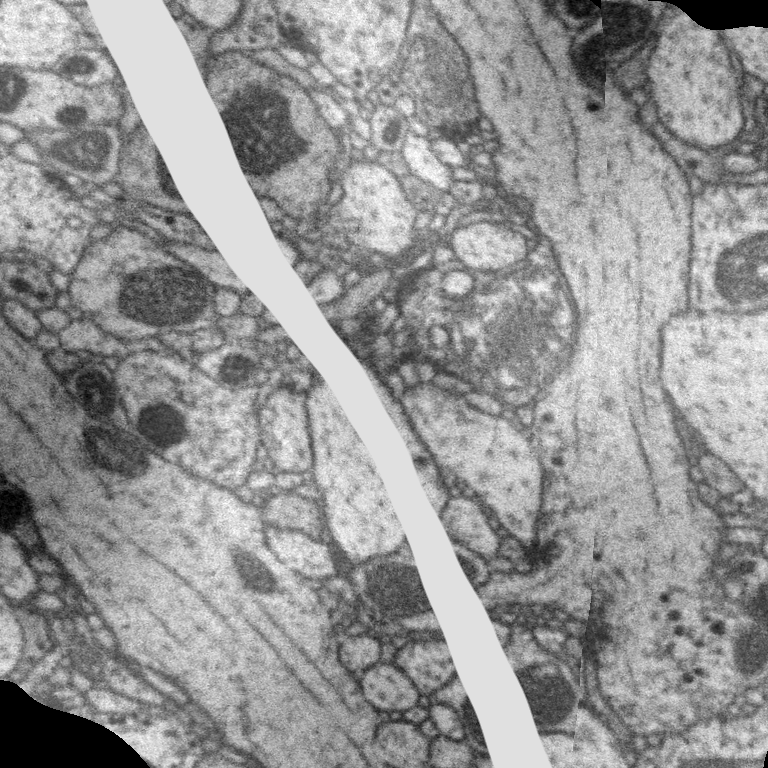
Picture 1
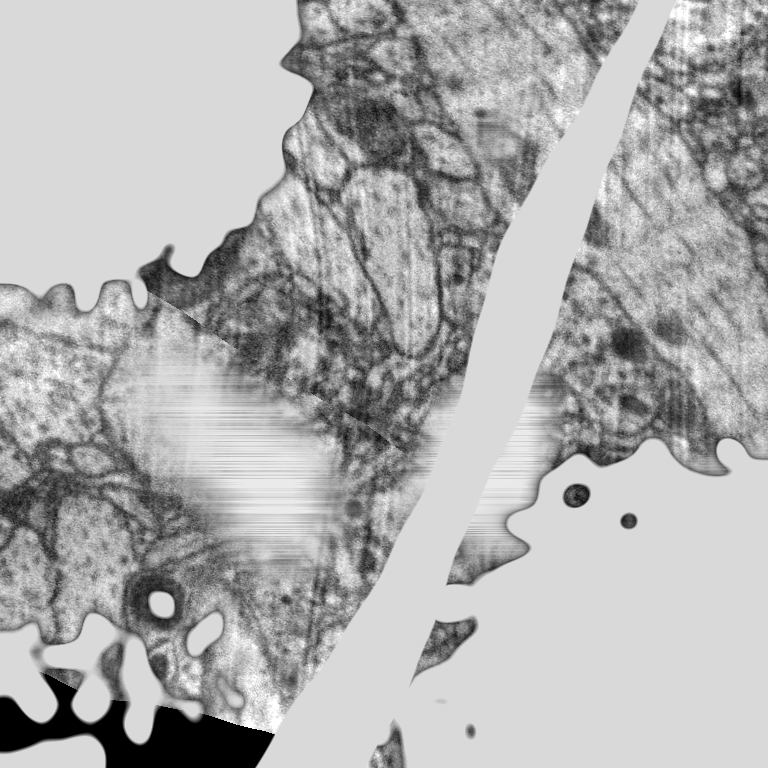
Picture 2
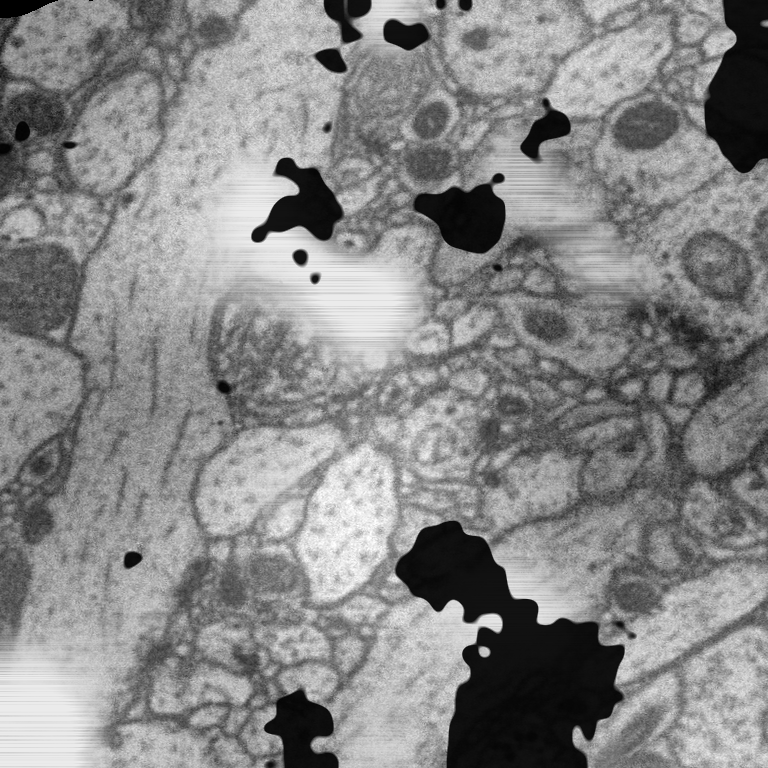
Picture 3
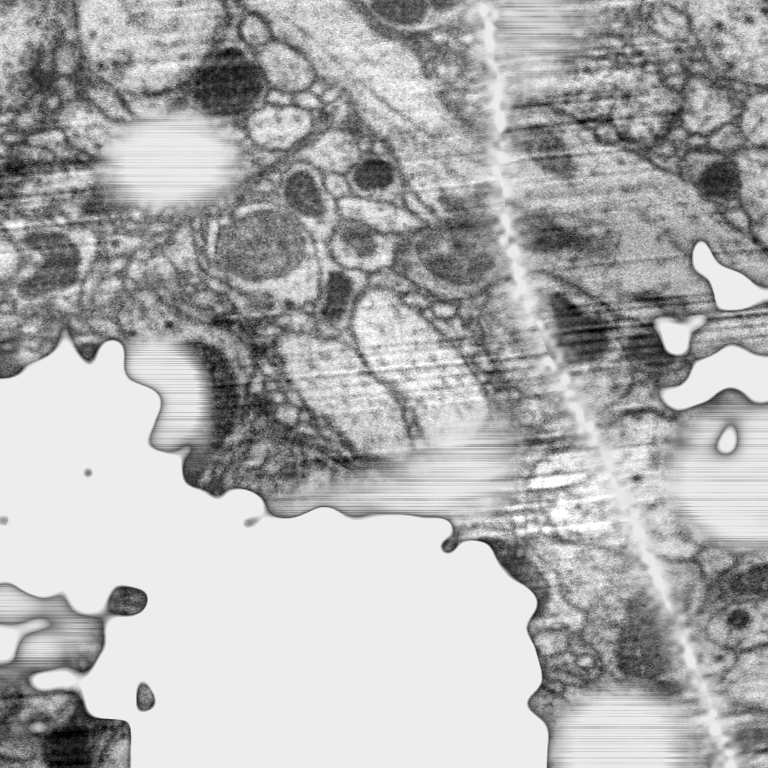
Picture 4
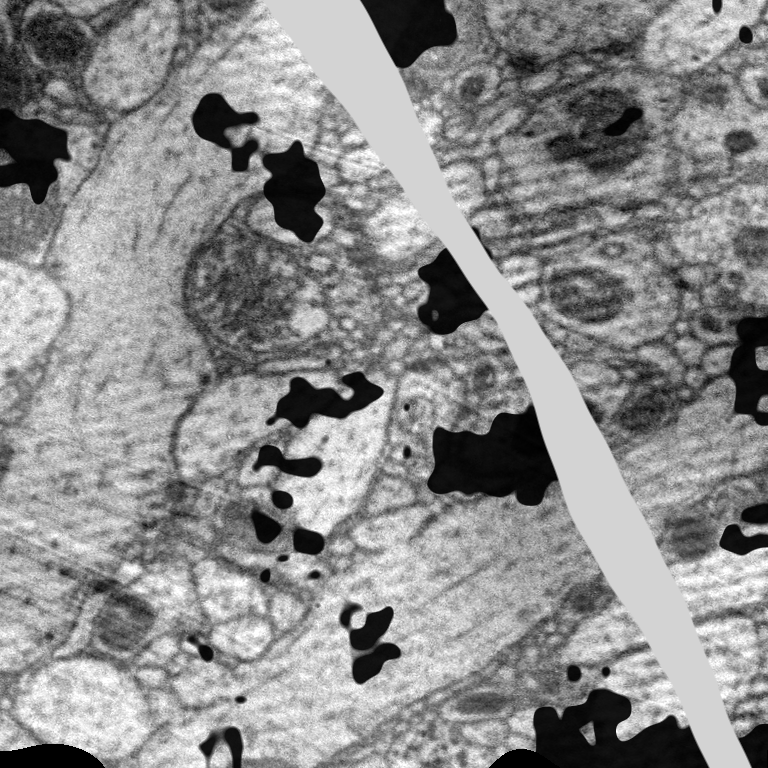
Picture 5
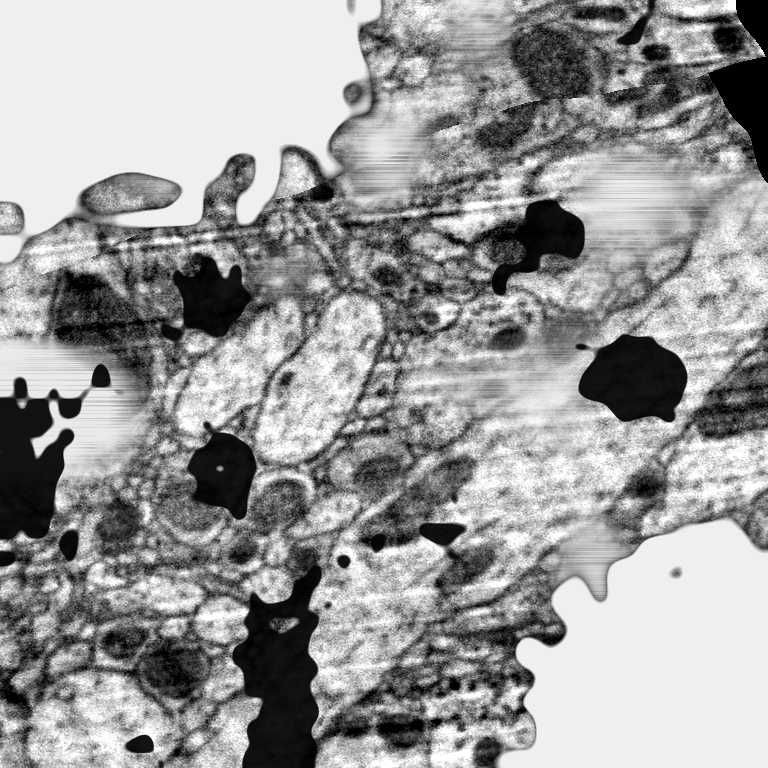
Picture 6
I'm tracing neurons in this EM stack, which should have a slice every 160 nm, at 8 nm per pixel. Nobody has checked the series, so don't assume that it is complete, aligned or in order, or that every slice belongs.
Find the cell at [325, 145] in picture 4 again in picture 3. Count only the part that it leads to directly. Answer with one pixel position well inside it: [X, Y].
[348, 651]

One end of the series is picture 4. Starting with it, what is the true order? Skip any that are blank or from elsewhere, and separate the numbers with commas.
4, 6, 2, 1, 5, 3

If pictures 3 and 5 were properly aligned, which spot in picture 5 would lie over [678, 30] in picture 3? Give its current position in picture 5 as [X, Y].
[756, 5]

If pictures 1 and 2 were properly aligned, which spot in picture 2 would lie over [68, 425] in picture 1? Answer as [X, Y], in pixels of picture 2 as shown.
[708, 363]

